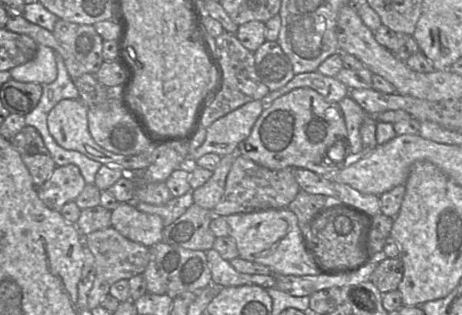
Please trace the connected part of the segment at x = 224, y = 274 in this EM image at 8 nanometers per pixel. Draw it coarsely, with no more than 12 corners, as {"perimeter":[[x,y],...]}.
{"perimeter":[[215,249],[205,252],[219,286],[276,287],[272,275],[235,270]]}

